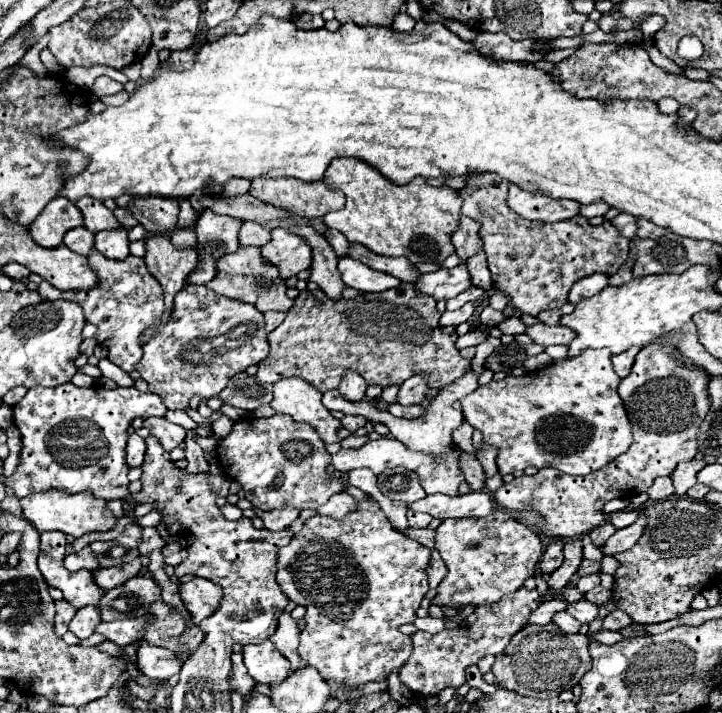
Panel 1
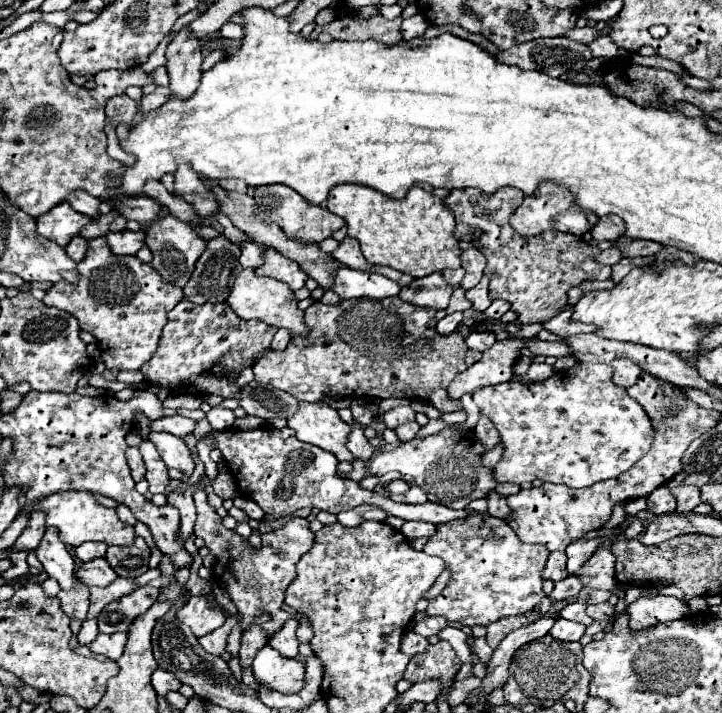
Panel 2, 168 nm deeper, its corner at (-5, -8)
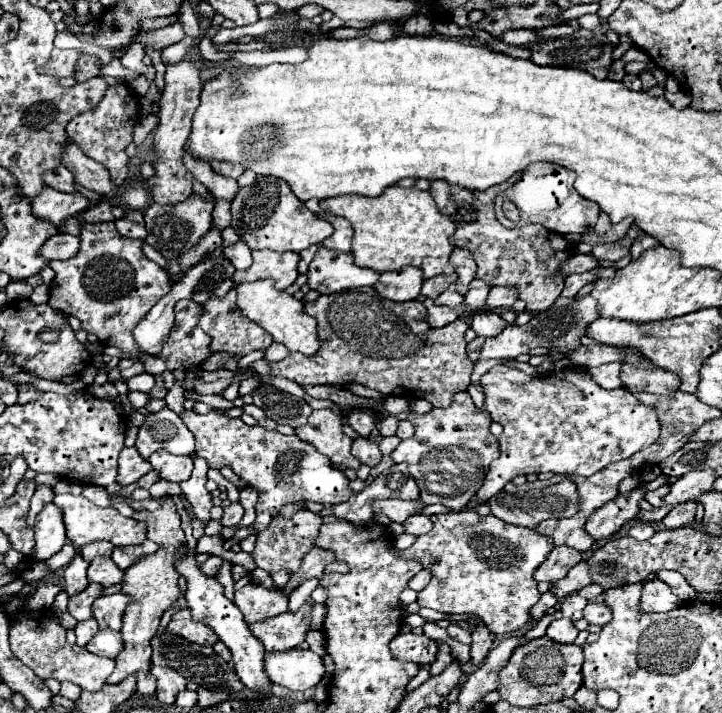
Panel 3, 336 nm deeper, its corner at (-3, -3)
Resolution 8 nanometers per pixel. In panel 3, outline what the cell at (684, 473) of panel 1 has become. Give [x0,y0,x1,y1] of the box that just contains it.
[662,503,696,529]

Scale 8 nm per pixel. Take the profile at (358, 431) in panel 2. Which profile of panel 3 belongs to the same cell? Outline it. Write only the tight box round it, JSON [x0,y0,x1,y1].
[352,439,382,467]

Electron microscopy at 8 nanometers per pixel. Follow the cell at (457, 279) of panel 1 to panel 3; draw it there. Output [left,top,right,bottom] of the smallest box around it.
[374,267,422,301]

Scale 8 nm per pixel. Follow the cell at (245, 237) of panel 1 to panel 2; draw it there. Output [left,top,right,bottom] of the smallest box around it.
[240,242,264,268]

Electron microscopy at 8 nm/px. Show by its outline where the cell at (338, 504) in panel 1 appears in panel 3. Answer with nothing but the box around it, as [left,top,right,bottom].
[374,499,426,523]

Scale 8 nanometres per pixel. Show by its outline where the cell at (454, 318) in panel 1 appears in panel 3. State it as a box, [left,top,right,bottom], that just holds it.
[424,299,458,327]

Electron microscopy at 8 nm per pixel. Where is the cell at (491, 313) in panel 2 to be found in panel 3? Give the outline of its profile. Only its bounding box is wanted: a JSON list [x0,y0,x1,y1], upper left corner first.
[488,287,518,309]

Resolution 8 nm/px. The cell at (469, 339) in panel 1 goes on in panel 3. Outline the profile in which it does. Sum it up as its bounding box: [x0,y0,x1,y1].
[472,313,508,337]

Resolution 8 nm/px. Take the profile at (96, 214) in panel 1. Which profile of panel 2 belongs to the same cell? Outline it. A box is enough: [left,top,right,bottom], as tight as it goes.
[66,192,102,220]

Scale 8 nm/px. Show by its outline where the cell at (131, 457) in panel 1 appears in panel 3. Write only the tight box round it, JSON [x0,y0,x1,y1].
[118,447,152,485]

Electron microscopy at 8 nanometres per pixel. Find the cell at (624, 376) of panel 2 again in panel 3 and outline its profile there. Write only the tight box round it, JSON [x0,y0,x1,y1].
[588,363,622,389]

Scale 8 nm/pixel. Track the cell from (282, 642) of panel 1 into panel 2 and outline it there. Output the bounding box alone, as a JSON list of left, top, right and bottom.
[268,620,300,658]

